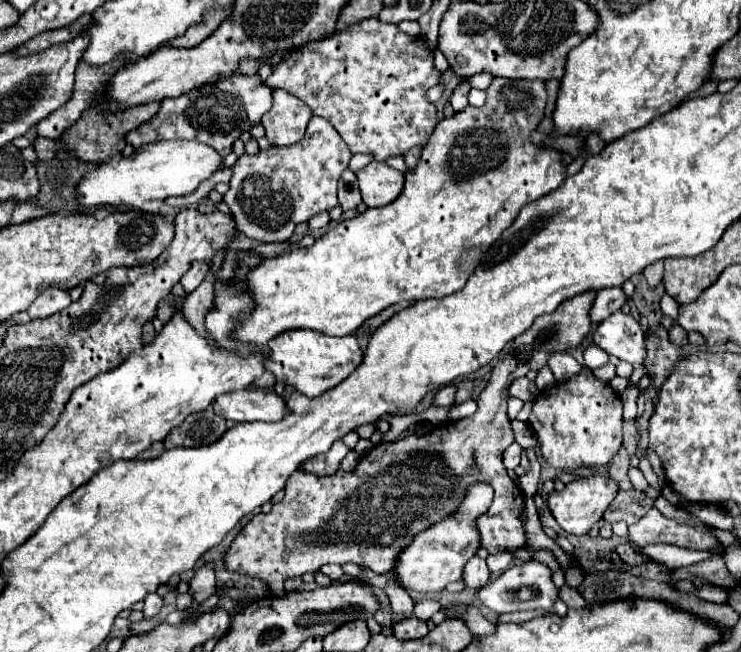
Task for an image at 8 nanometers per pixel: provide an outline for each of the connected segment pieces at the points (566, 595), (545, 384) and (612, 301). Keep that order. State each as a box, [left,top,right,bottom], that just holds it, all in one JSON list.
[[560,585,586,609],[534,367,556,391],[590,287,628,323]]

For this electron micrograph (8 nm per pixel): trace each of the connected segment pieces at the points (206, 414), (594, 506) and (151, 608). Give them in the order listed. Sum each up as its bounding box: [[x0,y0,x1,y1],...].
[[164,407,226,449],[548,475,618,535],[144,593,162,617]]

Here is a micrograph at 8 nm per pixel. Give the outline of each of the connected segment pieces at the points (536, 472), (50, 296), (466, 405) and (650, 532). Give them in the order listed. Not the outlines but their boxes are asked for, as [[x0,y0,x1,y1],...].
[[519,448,540,497],[28,287,70,319],[450,401,476,421],[628,507,718,549]]

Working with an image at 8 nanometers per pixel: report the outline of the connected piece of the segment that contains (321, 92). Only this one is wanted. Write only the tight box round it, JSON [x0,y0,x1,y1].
[266,17,440,161]

